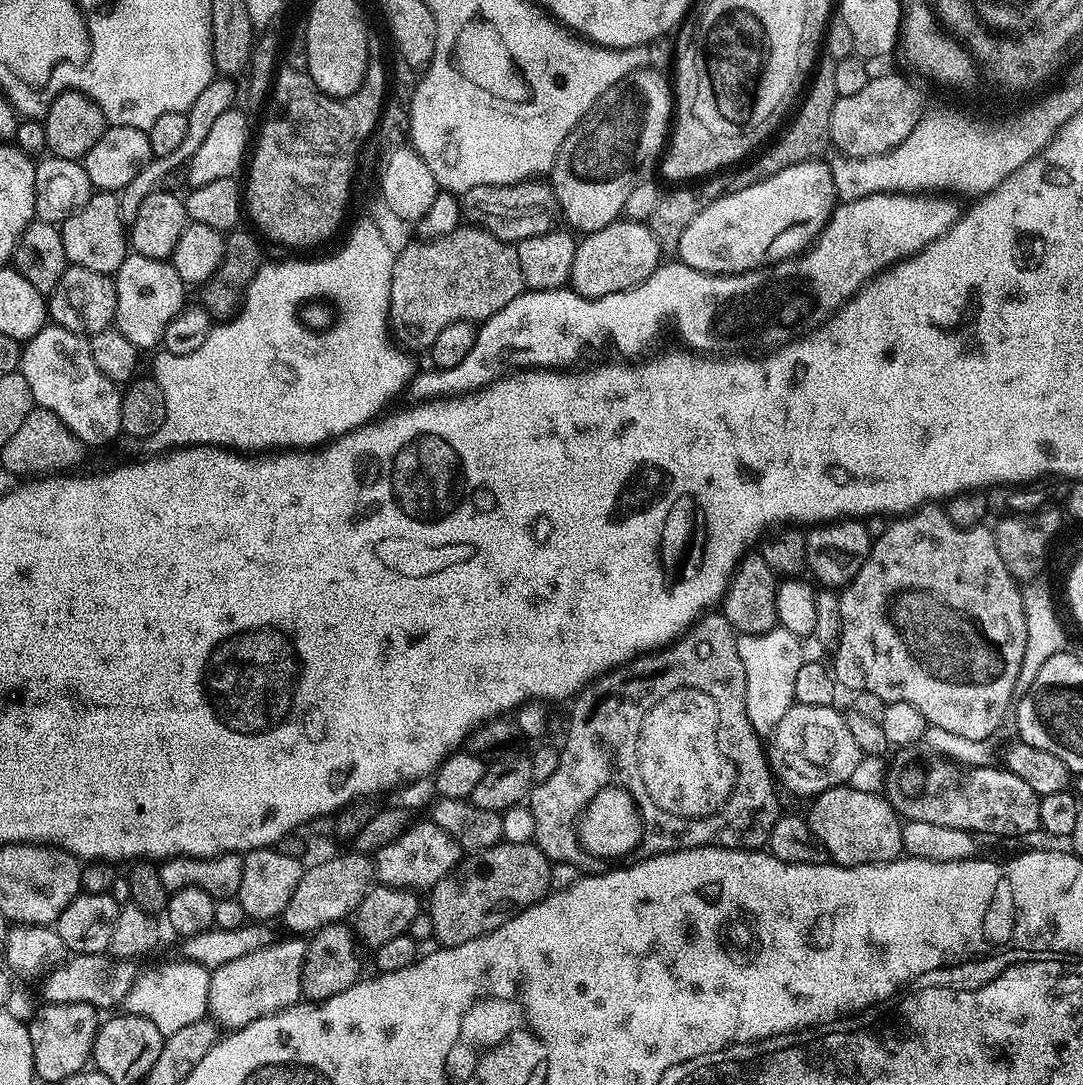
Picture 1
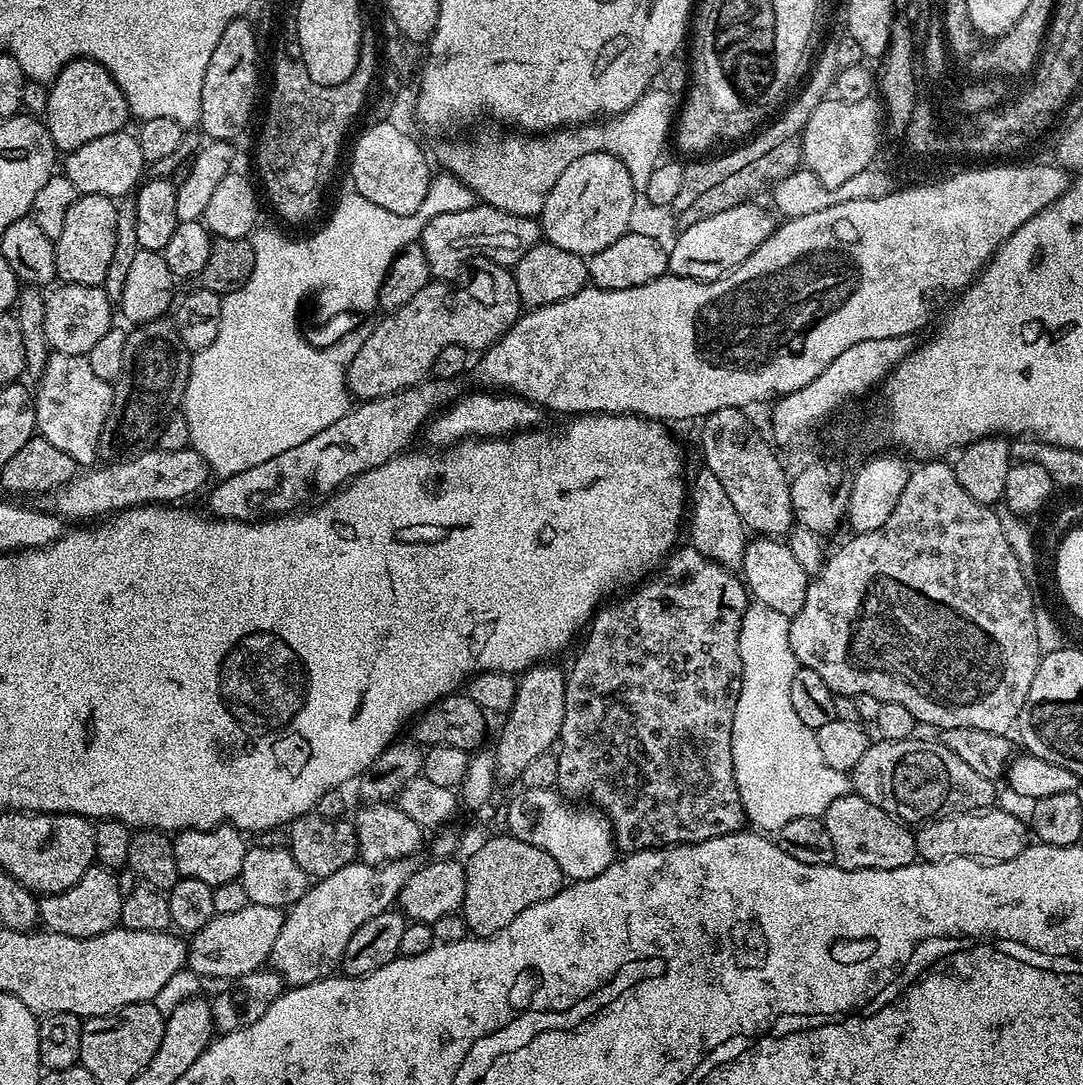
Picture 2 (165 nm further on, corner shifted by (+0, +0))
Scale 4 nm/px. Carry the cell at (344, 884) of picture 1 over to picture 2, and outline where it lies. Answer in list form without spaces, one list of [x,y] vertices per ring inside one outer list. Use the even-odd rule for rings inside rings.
[[[250,903],[234,914],[216,915],[210,922],[206,922],[206,926],[202,926],[202,930],[191,933],[187,941],[187,967],[205,981],[231,982],[257,971],[269,963],[272,947],[282,930],[285,915],[283,908]]]

